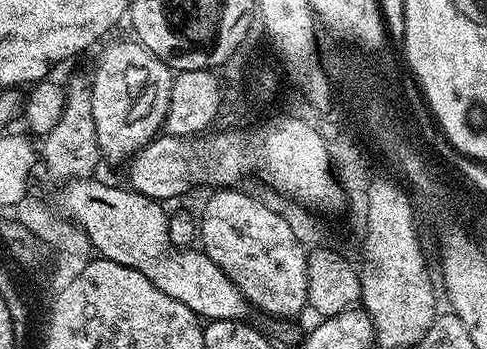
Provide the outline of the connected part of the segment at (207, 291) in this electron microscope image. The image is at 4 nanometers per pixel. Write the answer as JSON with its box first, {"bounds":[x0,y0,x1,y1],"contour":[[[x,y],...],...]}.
{"bounds":[58,179,252,322],"contour":[[[82,179],[63,188],[66,190],[59,195],[58,201],[62,204],[61,216],[69,219],[81,232],[88,235],[93,252],[99,258],[124,263],[124,267],[132,267],[136,271],[140,271],[140,275],[144,275],[152,283],[156,283],[156,287],[160,287],[160,291],[164,291],[164,295],[172,295],[172,299],[184,303],[184,307],[188,307],[193,313],[197,313],[199,318],[205,319],[207,322],[246,321],[249,318],[249,313],[252,313],[250,302],[236,287],[236,283],[232,283],[232,279],[228,279],[228,275],[224,275],[224,271],[220,271],[220,267],[216,267],[216,263],[212,263],[212,259],[208,259],[206,253],[194,247],[175,249],[168,235],[166,226],[168,213],[167,210],[162,210],[165,209],[163,202],[153,201],[151,197],[133,192],[126,187],[121,189],[118,185],[105,185],[102,181],[94,180]]]}

